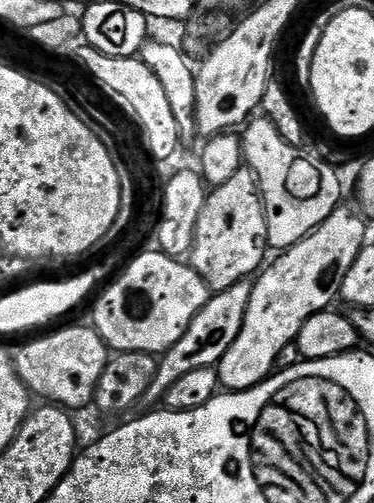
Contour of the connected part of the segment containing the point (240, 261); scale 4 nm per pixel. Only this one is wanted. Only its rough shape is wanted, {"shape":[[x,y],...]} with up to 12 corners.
{"shape":[[247,166],[206,195],[187,260],[210,293],[266,263]]}

